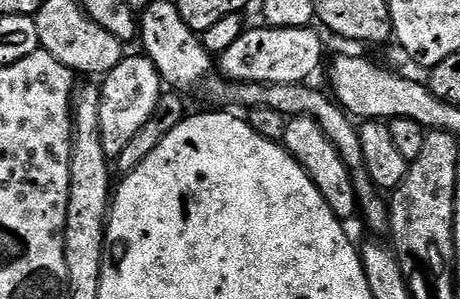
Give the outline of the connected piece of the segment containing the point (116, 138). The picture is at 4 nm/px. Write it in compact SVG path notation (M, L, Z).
M144 56L138 58L122 57L109 74L104 75L100 83L101 103L99 104L99 132L103 152L110 160L115 160L131 139L139 133L139 128L151 120L151 112L155 112L155 104L159 104L159 96L163 93L163 83L155 64Z

